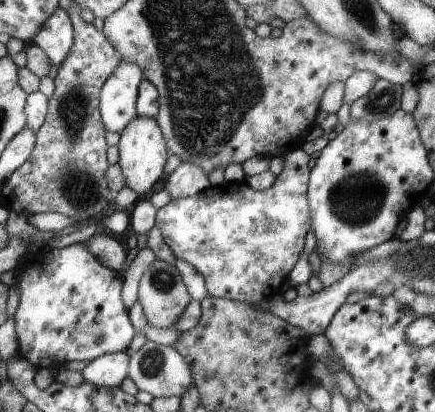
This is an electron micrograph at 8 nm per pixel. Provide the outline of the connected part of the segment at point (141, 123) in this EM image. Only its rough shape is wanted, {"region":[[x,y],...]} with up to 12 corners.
{"region":[[156,118],[120,133],[118,163],[139,198],[161,179],[168,145]]}

